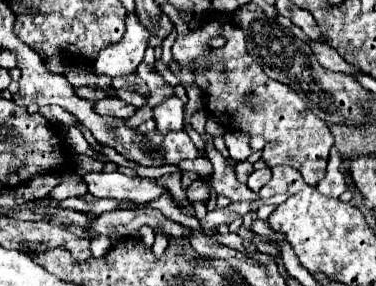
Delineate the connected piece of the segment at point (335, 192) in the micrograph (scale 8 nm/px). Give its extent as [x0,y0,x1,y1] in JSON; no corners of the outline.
[317,150,347,198]

